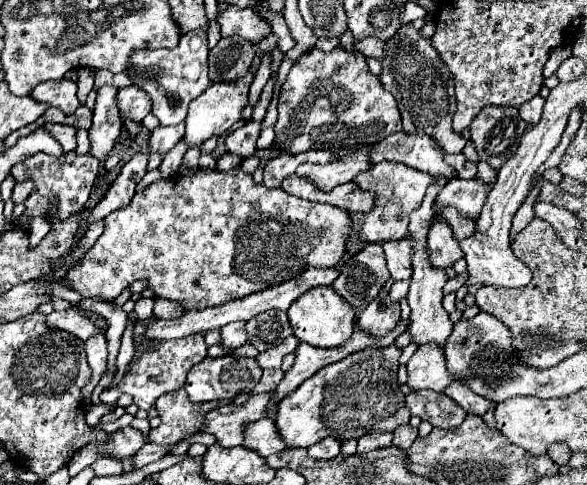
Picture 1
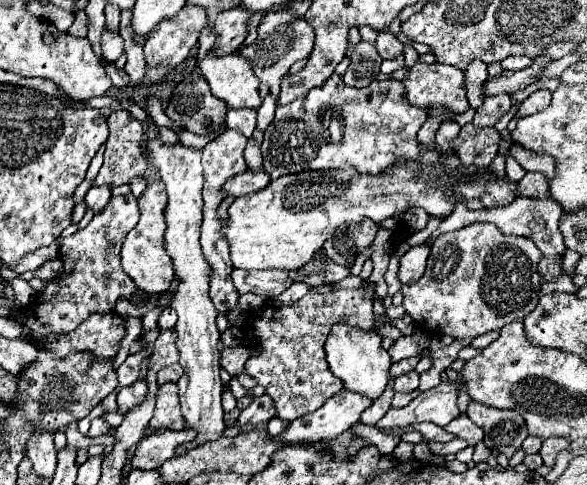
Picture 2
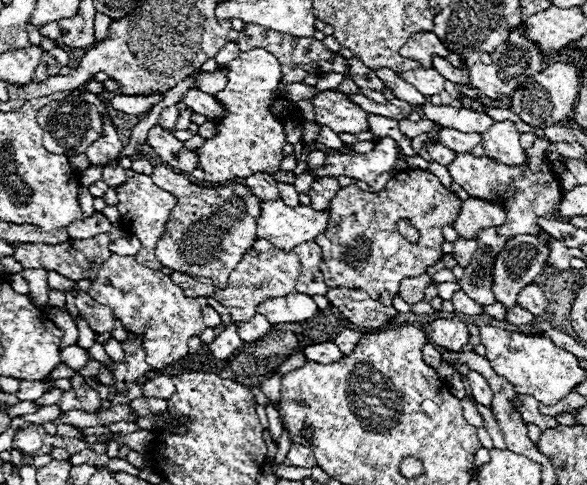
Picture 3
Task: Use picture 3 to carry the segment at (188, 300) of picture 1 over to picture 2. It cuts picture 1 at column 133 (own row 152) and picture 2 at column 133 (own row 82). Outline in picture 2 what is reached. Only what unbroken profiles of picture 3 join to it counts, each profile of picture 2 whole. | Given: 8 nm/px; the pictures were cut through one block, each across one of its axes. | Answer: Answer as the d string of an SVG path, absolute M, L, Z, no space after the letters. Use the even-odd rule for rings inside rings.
M154 180L148 184L148 188L142 192L138 198L140 206L140 220L138 224L128 232L126 242L122 246L122 266L124 272L136 282L138 288L146 290L148 294L160 294L166 292L172 284L174 270L172 270L172 260L166 252L164 244L164 232L166 232L166 220L164 220L164 208L166 208L166 190L162 180Z

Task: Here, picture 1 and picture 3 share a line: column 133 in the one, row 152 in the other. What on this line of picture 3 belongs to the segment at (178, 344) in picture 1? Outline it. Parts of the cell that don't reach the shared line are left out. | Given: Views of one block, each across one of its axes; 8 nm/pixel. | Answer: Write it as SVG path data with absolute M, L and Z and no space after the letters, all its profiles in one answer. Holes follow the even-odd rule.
M380 138L376 148L368 154L328 154L326 166L316 170L316 178L320 176L350 176L362 180L366 184L374 184L382 172L390 172L396 164L398 150L392 138Z

